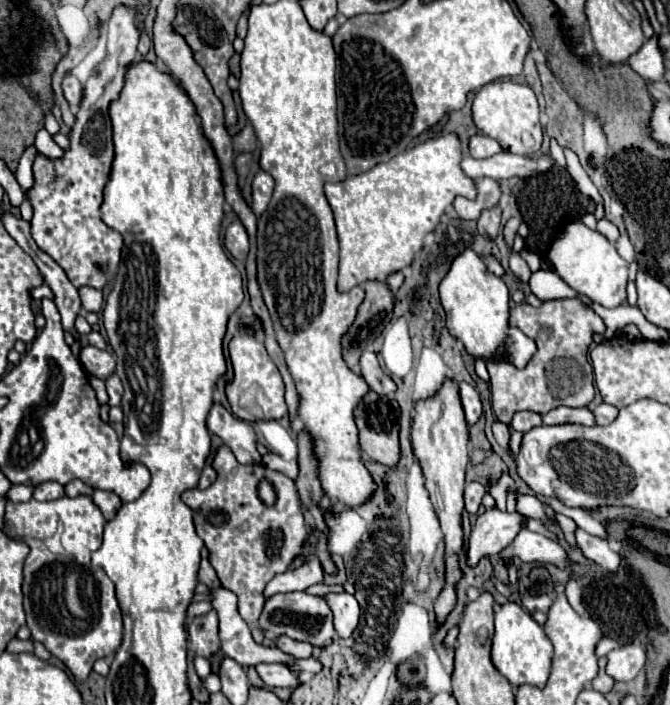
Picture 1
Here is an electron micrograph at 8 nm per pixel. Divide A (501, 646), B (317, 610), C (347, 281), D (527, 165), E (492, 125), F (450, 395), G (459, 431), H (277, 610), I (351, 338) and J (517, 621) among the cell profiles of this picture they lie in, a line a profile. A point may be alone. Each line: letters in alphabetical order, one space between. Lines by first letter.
A J
B H
C
D
E
F G
I

